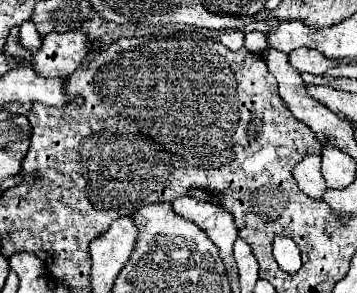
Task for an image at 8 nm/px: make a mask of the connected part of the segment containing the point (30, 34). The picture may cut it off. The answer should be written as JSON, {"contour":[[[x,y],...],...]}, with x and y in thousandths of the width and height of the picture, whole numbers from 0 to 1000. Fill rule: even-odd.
{"contour":[[[70,72],[70,78],[59,85],[53,126],[59,126],[59,147],[64,147],[81,174],[104,174],[104,160],[115,160],[115,126],[109,126],[92,72]]]}

